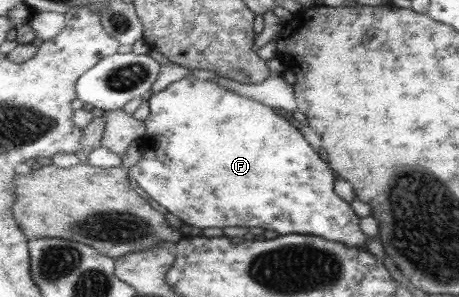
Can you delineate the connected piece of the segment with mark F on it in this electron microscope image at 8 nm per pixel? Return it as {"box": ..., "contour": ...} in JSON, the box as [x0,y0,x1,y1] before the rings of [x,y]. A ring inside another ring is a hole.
{"box":[130,77,369,250],"contour":[[[187,77],[173,82],[163,92],[148,96],[145,99],[150,109],[150,115],[145,121],[146,137],[142,141],[143,151],[142,158],[132,167],[130,167],[130,177],[133,178],[138,186],[143,189],[153,201],[157,202],[167,209],[168,213],[173,214],[192,227],[199,229],[219,228],[227,230],[233,226],[233,230],[237,226],[261,226],[265,230],[275,230],[279,234],[311,234],[321,238],[331,239],[331,242],[339,242],[345,244],[349,248],[359,248],[359,250],[367,249],[369,242],[368,235],[361,230],[362,218],[359,217],[351,204],[345,200],[341,200],[335,194],[335,182],[337,178],[327,166],[327,162],[313,150],[311,144],[305,140],[305,136],[301,134],[297,126],[291,125],[289,117],[284,113],[272,109],[270,106],[257,102],[255,99],[249,98],[247,95],[239,94],[237,91],[231,90],[223,86],[217,81],[199,80],[199,78]]]}

